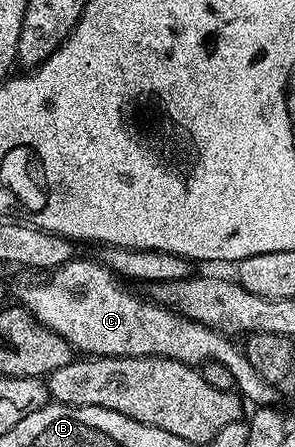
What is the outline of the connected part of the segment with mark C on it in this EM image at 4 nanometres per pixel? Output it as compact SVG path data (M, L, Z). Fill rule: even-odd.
M75 258L66 264L59 264L57 268L49 273L47 280L39 284L26 284L18 292L17 303L26 311L30 312L48 330L60 334L66 339L71 349L80 351L87 357L91 356L163 356L169 360L178 360L181 364L201 366L203 364L219 364L228 366L228 374L232 374L234 388L247 401L251 400L254 406L274 406L279 402L278 391L275 385L270 384L260 374L256 374L252 362L248 362L245 351L238 348L231 337L212 330L195 320L175 312L173 308L166 308L163 304L156 304L145 295L133 296L127 285L118 276L110 271L105 264L94 260L81 260Z

